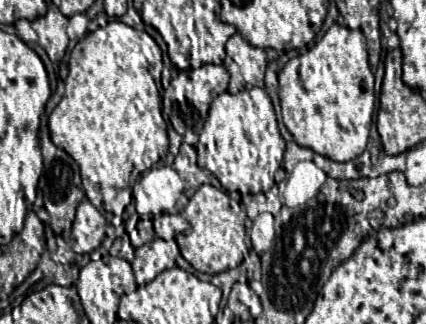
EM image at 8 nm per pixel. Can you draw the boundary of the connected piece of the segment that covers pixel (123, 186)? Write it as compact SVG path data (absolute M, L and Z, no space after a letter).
M110 21L106 27L88 33L70 53L66 91L48 117L48 129L52 143L78 163L84 193L100 213L121 216L132 199L132 187L140 173L168 153L161 88L155 76L160 75L162 69L162 52L155 40L122 21Z

